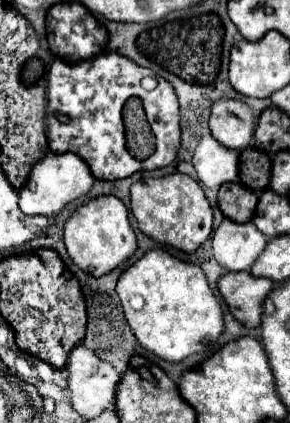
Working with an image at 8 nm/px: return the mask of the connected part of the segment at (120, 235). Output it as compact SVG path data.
M114 195L90 199L86 205L78 207L74 211L74 215L66 221L64 245L66 245L70 259L84 273L88 273L92 277L102 277L102 275L114 271L136 251L136 235L128 221L128 209Z

